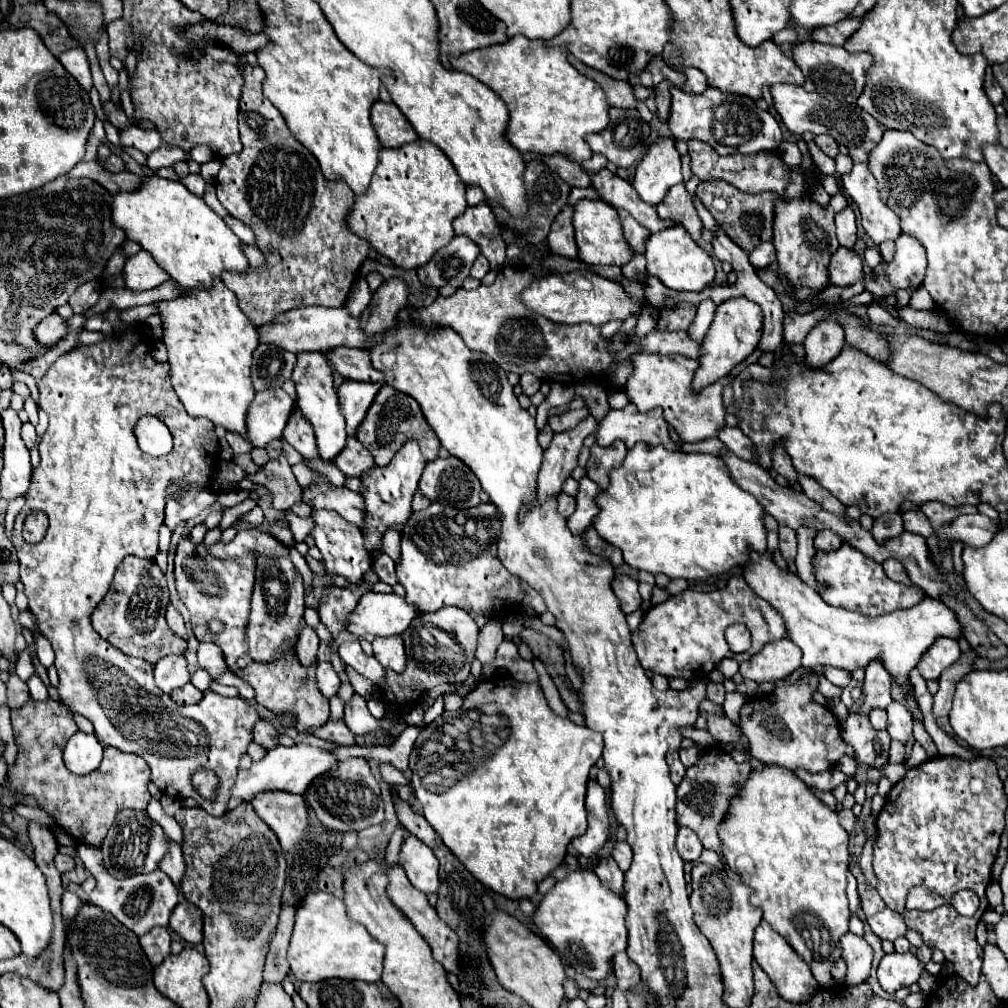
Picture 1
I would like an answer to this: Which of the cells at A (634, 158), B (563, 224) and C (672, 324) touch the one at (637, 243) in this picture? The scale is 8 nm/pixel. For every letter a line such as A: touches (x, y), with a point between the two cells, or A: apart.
A: apart
B: apart
C: apart

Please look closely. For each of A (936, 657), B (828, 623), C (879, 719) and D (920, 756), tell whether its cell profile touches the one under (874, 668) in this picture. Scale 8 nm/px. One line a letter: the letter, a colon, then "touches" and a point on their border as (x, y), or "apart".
A: apart
B: touches (881, 664)
C: touches (875, 708)
D: apart

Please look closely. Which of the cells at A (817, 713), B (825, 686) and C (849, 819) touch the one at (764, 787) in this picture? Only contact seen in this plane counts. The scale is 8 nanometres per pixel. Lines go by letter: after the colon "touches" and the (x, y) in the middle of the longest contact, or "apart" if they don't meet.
A: touches (779, 766)
B: apart
C: touches (841, 825)

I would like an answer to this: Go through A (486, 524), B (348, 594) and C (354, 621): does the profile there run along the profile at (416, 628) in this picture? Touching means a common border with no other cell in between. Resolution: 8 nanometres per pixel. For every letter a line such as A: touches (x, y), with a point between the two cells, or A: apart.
A: touches (456, 607)
B: apart
C: touches (409, 623)

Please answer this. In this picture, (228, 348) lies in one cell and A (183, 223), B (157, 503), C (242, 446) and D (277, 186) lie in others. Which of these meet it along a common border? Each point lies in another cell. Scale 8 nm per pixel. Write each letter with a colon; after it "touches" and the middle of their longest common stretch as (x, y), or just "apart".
A: touches (200, 286)
B: touches (180, 400)
C: touches (238, 433)
D: touches (237, 302)

